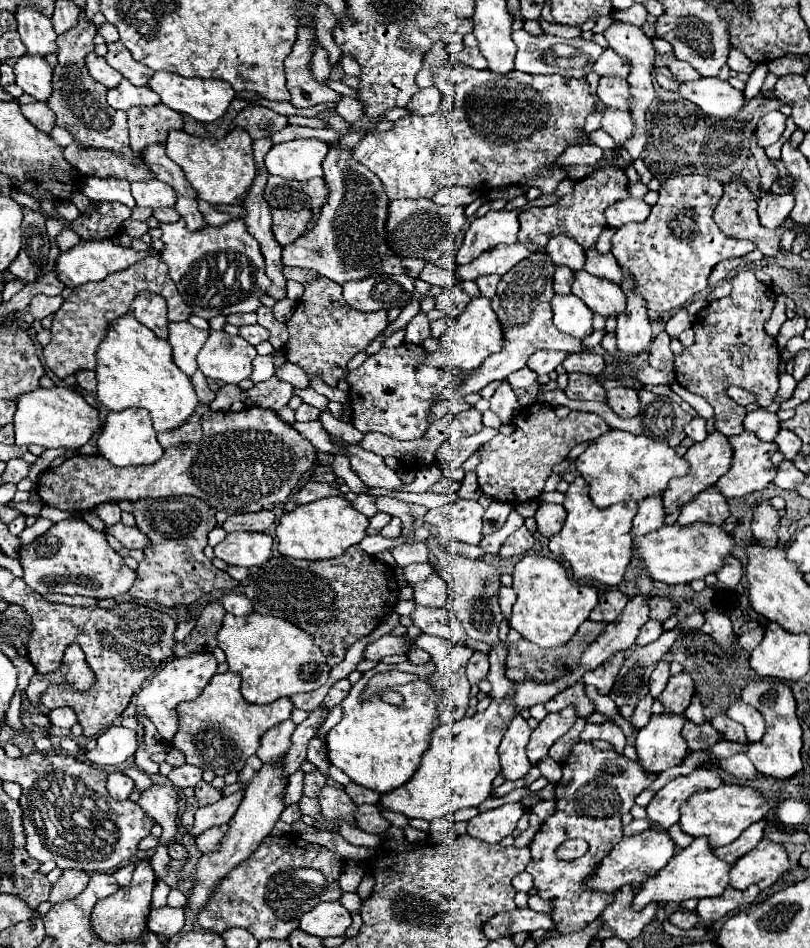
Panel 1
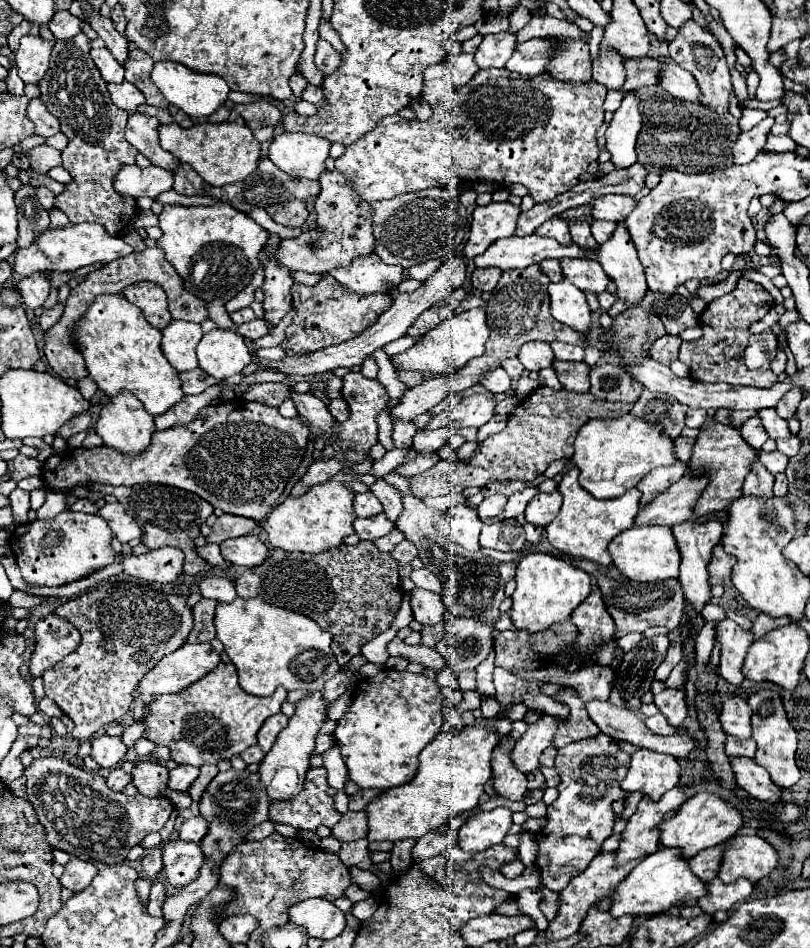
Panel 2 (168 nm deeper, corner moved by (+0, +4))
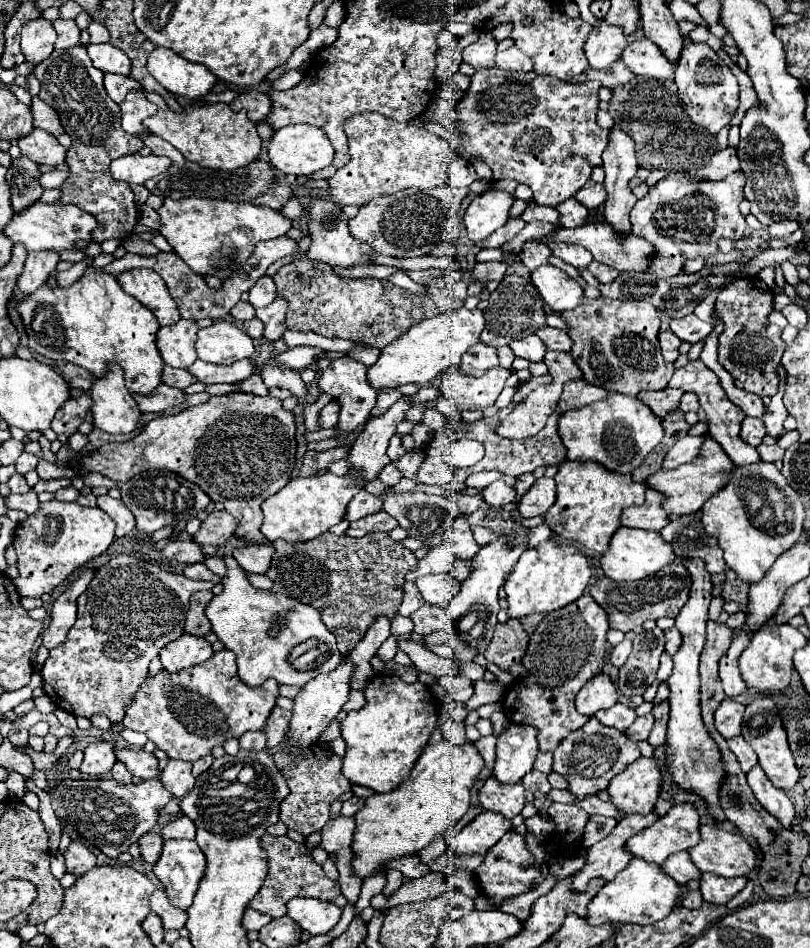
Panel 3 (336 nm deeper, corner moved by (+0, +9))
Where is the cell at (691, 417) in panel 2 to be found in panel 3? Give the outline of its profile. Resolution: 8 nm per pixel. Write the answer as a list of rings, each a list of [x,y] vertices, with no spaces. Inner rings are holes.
[[[686,392],[682,396],[682,404],[680,404],[680,410],[682,412],[698,412],[700,408],[700,402],[698,402],[698,396],[692,394],[692,392]]]

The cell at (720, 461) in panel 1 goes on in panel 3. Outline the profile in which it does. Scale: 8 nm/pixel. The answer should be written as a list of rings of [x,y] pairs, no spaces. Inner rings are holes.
[[[648,488],[646,490],[646,500],[644,500],[642,506],[626,508],[622,512],[622,526],[628,526],[628,528],[644,528],[644,530],[660,532],[670,522],[666,510],[662,508],[662,502],[664,500],[666,498],[662,498],[662,492],[658,494],[658,490]]]

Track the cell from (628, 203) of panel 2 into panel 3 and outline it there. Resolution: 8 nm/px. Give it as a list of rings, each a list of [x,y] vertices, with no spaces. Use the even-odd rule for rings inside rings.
[[[588,180],[586,186],[582,186],[582,190],[578,190],[578,194],[574,194],[574,198],[580,204],[584,204],[588,210],[598,210],[606,202],[604,184],[596,184],[596,182]]]

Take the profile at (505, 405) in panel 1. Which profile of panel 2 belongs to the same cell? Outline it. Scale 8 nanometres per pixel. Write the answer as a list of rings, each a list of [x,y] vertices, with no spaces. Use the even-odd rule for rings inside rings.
[[[498,367],[498,369],[490,371],[490,375],[484,375],[484,377],[482,377],[482,385],[484,385],[488,391],[492,391],[492,393],[504,393],[504,391],[510,389],[512,381],[510,381],[508,373],[506,373],[502,367]]]

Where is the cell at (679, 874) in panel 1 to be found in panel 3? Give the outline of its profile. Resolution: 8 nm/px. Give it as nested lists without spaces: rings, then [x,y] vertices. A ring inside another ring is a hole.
[[[632,858],[630,864],[618,872],[618,876],[610,882],[604,884],[604,888],[592,898],[592,902],[588,904],[588,916],[586,920],[590,924],[654,924],[658,920],[662,920],[666,914],[670,914],[670,910],[674,908],[674,904],[680,900],[682,896],[682,888],[680,884],[670,878],[660,864],[652,864],[646,862],[644,858]]]

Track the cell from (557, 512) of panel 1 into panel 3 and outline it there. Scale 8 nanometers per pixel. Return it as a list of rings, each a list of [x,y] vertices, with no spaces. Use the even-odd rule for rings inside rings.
[[[538,478],[530,490],[522,496],[520,500],[520,514],[524,518],[532,518],[532,516],[542,516],[546,514],[546,510],[550,510],[550,506],[554,504],[556,498],[556,482],[554,478]]]

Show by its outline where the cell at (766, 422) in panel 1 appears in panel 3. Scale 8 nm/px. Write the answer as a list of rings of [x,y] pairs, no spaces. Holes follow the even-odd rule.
[[[746,416],[744,422],[742,422],[742,430],[740,430],[740,436],[746,444],[750,446],[758,446],[762,442],[762,438],[766,436],[766,430],[764,430],[764,422],[758,420],[758,418],[750,418]]]

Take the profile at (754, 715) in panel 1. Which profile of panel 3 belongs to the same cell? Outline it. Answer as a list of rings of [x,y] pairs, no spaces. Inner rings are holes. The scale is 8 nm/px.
[[[726,698],[716,714],[714,714],[714,720],[716,720],[716,728],[718,732],[724,736],[724,738],[734,738],[740,734],[742,730],[742,716],[744,716],[744,706],[738,704],[736,700],[730,700]]]

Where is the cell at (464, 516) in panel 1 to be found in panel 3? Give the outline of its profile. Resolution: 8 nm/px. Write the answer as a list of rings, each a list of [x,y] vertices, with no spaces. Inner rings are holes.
[[[460,514],[454,518],[452,528],[444,532],[442,544],[432,548],[426,558],[418,562],[414,570],[406,574],[406,580],[414,582],[418,576],[424,574],[436,574],[436,572],[452,572],[457,559],[468,559],[478,554],[480,546],[476,544],[470,526],[466,524],[468,520]]]

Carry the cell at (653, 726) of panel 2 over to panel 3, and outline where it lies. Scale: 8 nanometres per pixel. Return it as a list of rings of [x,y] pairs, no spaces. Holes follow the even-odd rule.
[[[646,714],[646,716],[640,716],[636,718],[634,726],[630,726],[630,730],[626,732],[626,736],[632,740],[632,742],[638,742],[638,740],[646,740],[650,730],[654,726],[654,716],[652,714]]]

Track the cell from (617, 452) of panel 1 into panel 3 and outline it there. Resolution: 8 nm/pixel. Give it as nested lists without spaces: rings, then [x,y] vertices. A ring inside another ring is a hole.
[[[612,394],[606,400],[562,414],[560,434],[568,448],[568,460],[596,460],[610,472],[632,474],[648,452],[662,442],[664,428],[662,420],[644,402],[638,402],[638,398]]]

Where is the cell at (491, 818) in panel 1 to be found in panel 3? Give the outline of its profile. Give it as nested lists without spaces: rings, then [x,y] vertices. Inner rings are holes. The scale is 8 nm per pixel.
[[[484,810],[470,824],[466,824],[456,836],[450,838],[450,848],[458,854],[484,854],[510,830],[512,824],[508,818]]]

